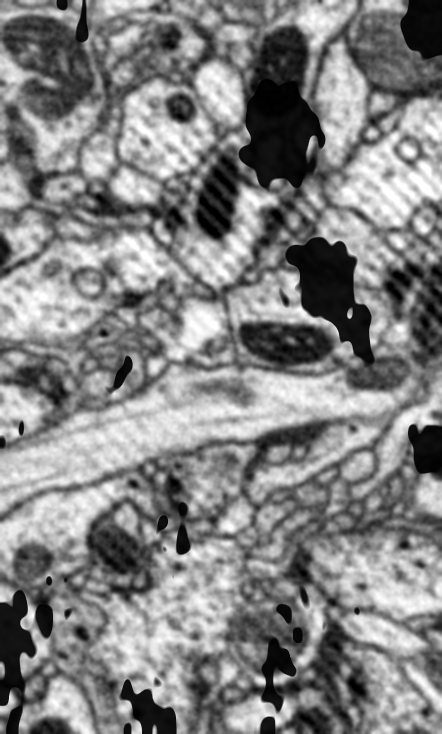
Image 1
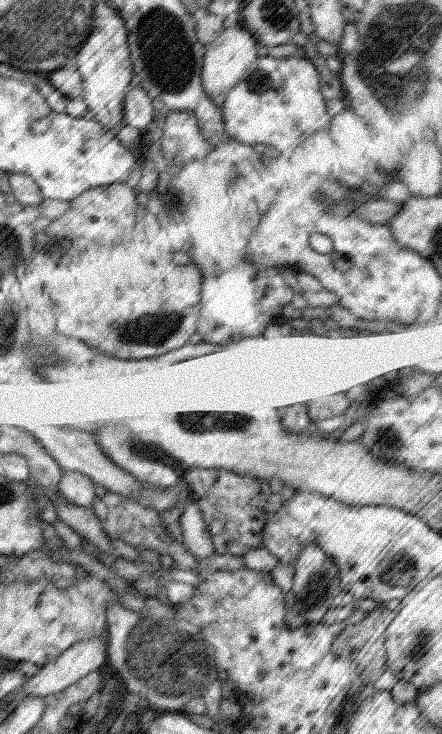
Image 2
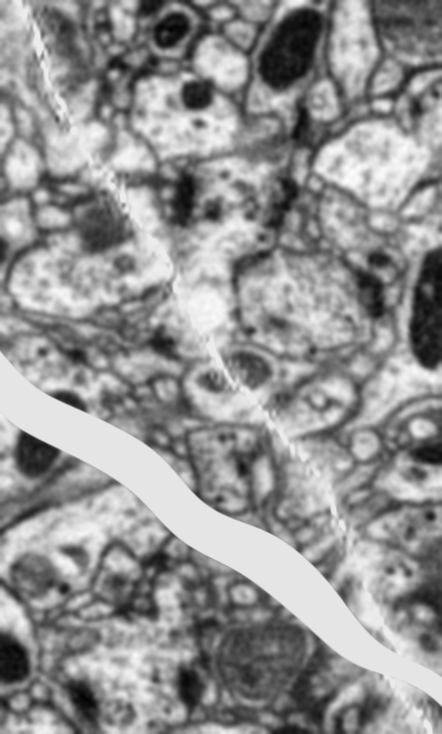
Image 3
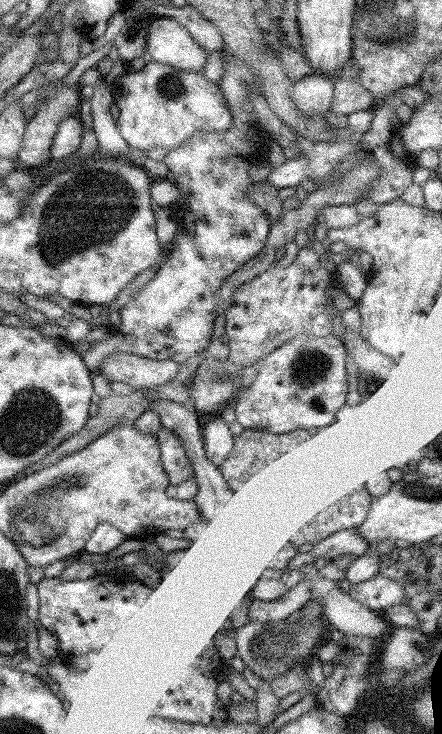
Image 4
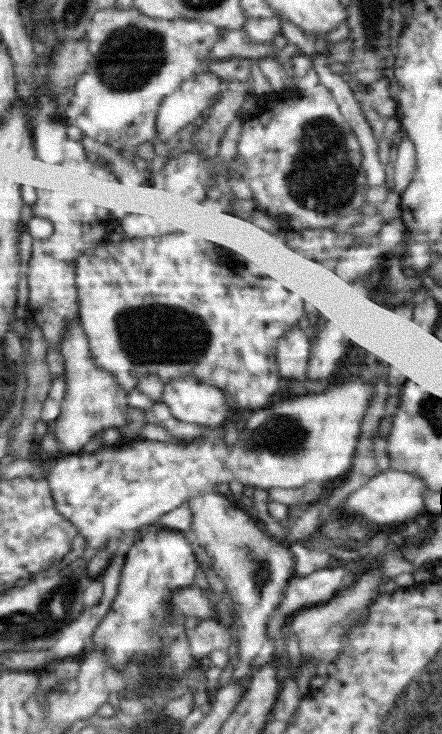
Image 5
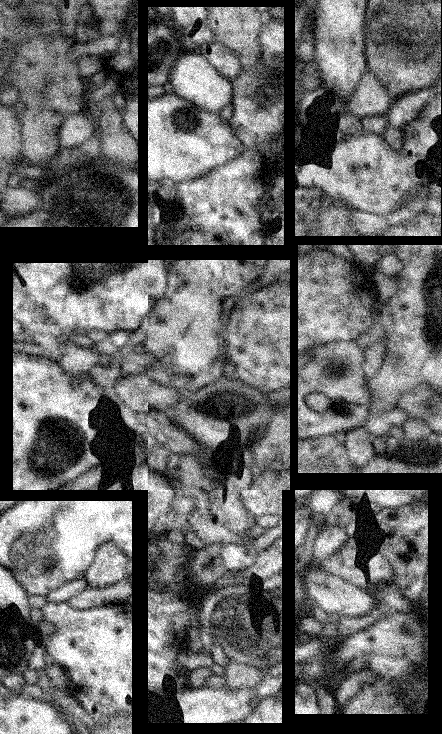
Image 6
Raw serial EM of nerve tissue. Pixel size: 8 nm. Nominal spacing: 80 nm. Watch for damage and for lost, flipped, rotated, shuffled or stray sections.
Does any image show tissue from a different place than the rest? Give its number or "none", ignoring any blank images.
5

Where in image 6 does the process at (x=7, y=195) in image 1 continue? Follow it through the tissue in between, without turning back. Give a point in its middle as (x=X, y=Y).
(x=3, y=138)

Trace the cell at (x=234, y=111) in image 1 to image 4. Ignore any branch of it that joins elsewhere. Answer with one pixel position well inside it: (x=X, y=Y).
(x=165, y=41)

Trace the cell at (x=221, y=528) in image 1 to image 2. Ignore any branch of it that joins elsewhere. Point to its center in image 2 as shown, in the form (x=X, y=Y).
(x=196, y=536)

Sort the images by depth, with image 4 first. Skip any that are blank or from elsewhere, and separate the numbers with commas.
4, 6, 3, 2, 1

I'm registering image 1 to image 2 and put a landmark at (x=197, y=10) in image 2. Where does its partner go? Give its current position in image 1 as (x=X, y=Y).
(x=249, y=33)

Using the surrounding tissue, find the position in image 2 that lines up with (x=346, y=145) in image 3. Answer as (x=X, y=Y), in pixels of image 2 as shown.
(x=107, y=144)

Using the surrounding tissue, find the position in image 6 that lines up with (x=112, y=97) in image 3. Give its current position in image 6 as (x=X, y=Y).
(x=100, y=94)

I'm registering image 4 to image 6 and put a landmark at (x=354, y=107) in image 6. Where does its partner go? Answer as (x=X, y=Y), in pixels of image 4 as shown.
(x=339, y=103)

